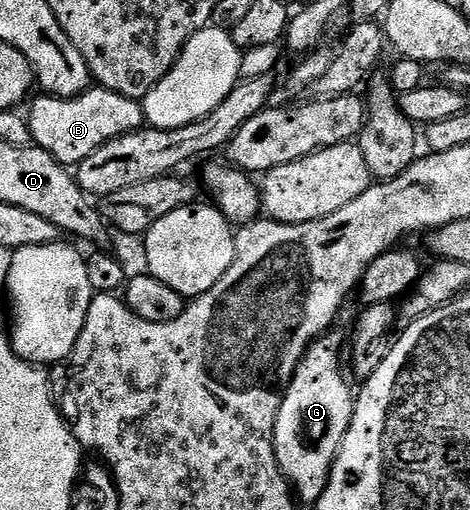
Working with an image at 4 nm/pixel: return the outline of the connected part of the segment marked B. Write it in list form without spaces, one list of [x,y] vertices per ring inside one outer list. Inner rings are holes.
[[[91,87],[78,97],[36,97],[29,102],[28,112],[33,144],[67,167],[77,167],[96,151],[96,147],[146,125],[141,100],[114,93],[111,89]]]

